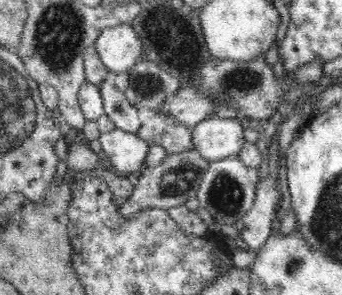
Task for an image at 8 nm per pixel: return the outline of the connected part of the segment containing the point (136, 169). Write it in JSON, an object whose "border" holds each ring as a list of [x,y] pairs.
{"border":[[[115,129],[100,133],[98,138],[103,152],[116,172],[122,175],[140,173],[149,152],[149,143],[137,136],[137,133]]]}

